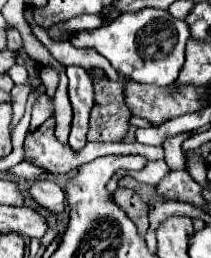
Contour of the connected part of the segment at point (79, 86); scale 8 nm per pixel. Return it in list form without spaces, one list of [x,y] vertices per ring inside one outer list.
[[[67,65],[65,73],[69,77],[69,101],[73,107],[73,123],[71,123],[71,133],[69,133],[69,145],[79,151],[87,141],[87,121],[89,121],[89,111],[93,107],[93,83],[87,75],[87,71],[79,65]]]

